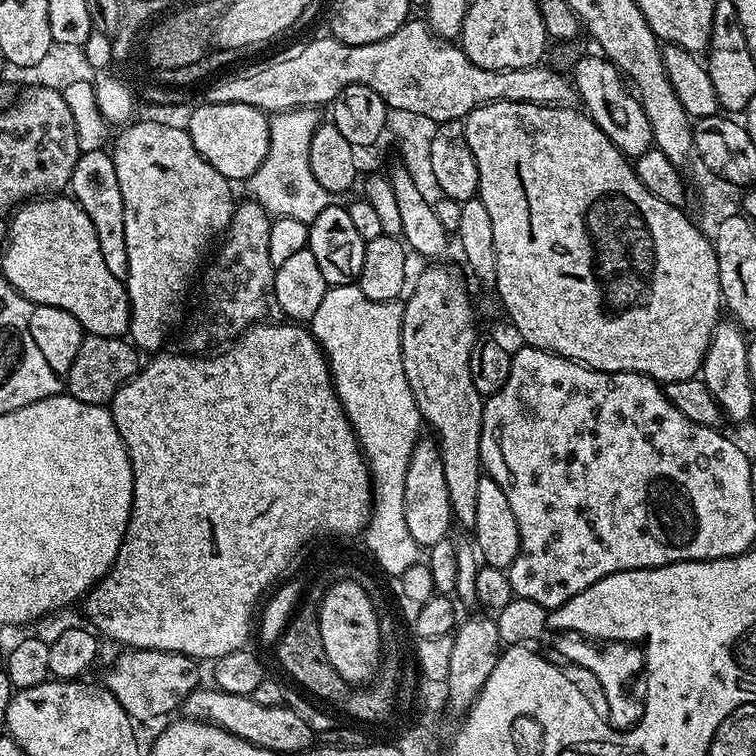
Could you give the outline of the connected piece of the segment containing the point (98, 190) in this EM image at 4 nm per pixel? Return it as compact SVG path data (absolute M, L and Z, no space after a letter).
M104 148L81 152L74 166L70 195L82 206L82 210L86 210L86 218L94 222L94 234L98 234L98 246L102 246L102 259L110 274L127 277L126 218L122 206L122 190L118 190L118 174L114 174L114 162Z

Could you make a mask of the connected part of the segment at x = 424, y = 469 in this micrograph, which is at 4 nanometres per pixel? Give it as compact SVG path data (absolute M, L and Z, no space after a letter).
M432 438L417 440L414 450L410 454L410 466L406 470L406 526L410 526L410 538L418 542L421 549L433 548L438 542L449 539L454 519L450 506L450 493L446 490L446 477L442 470L442 458L440 457L440 445Z

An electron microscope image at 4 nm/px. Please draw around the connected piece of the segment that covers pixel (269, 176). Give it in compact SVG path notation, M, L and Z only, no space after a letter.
M298 108L275 113L269 119L270 146L262 166L246 182L251 197L258 201L273 217L296 218L311 223L314 218L328 208L330 195L318 184L310 168L310 143L322 118L313 108Z

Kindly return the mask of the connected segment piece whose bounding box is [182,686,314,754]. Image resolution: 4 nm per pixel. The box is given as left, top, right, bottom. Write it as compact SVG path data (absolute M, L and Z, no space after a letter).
M201 686L184 700L182 712L189 720L206 720L210 724L225 728L227 732L232 732L238 738L242 738L254 746L274 750L277 754L307 753L308 749L313 747L314 732L312 736L312 728L302 713L295 712L294 709L288 707L284 704L261 706L259 702L254 702L252 695L239 696L221 692L215 686Z

